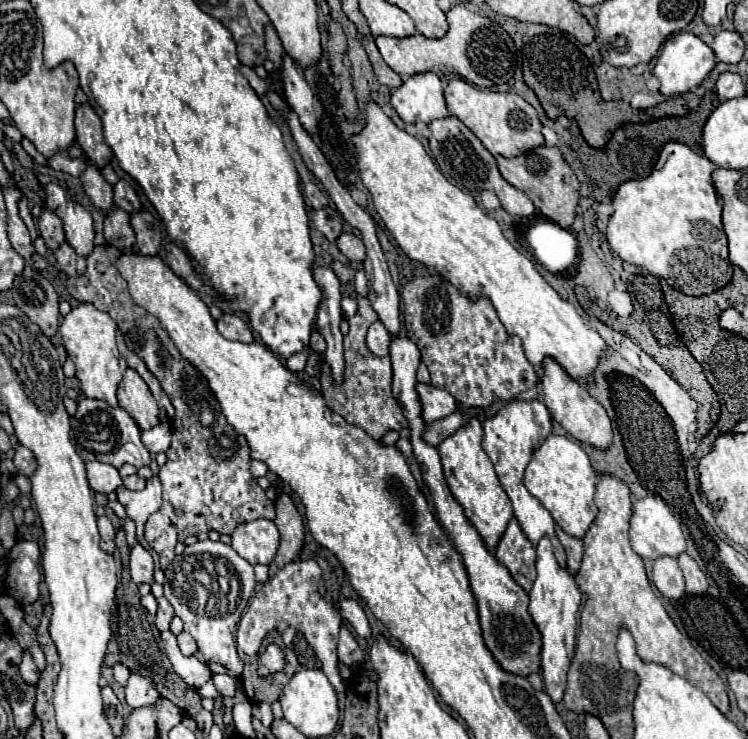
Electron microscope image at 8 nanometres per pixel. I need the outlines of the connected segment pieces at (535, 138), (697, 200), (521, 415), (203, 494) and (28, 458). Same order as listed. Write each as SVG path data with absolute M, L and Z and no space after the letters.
M456 77L444 86L444 98L448 114L466 124L494 156L500 154L504 158L514 158L544 144L544 136L540 132L542 124L536 116L536 110L514 92L484 92L466 79Z
M664 144L652 172L640 180L626 180L614 194L614 214L606 236L610 248L626 262L664 279L688 296L712 294L732 278L726 234L722 230L722 200L712 184L714 164L694 154L686 144Z
M514 400L510 404L506 404L504 408L500 408L492 418L486 418L484 422L484 440L482 440L482 448L488 454L488 458L494 464L496 476L504 488L504 492L508 494L512 508L514 508L514 518L518 520L524 536L534 544L534 548L538 546L540 538L548 536L552 540L554 546L554 556L558 560L558 564L562 568L566 568L566 552L556 536L556 524L554 518L550 516L550 512L526 490L524 486L524 470L530 464L534 450L540 448L540 444L544 444L544 440L550 436L552 432L552 418L548 408L540 402L540 400Z
M96 246L86 260L86 272L82 276L67 278L67 290L78 302L90 302L118 322L128 348L136 352L146 362L148 370L160 380L176 410L172 442L166 452L168 462L158 474L164 504L160 512L148 518L144 530L146 542L160 556L160 568L166 570L174 560L174 546L178 542L184 542L192 534L210 530L232 534L240 524L258 518L274 520L274 502L266 498L266 492L250 474L250 446L246 438L226 422L206 378L190 362L186 366L186 360L174 342L170 344L168 332L162 330L160 320L130 298L126 280L116 268L118 256L120 252L114 246Z
M18 446L18 448L16 448L14 464L16 464L18 472L24 474L24 476L32 476L32 474L36 472L36 460L34 460L34 454L32 454L26 446Z

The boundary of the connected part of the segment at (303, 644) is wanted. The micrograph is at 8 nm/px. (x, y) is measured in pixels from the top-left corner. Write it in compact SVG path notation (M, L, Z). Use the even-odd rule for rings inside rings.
M296 634L296 638L294 638L294 652L296 652L296 656L298 656L302 666L310 669L320 667L312 648L308 646L308 642L306 642L306 638L302 634Z

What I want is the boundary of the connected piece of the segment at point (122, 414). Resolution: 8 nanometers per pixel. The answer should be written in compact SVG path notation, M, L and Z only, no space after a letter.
M82 398L78 402L78 410L76 410L76 416L72 418L72 432L70 432L72 444L84 462L96 460L96 462L110 464L114 468L120 468L122 464L132 464L136 468L150 466L152 458L146 446L142 444L140 434L142 432L138 424L126 410L106 408L106 402L90 400L90 398Z

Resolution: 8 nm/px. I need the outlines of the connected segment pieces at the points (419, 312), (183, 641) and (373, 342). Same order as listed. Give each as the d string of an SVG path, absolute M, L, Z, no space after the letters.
M434 274L410 280L402 290L402 300L404 300L406 334L418 346L422 362L430 370L432 386L450 392L464 408L488 408L492 404L510 402L520 392L534 388L538 384L538 376L524 356L520 338L506 334L502 322L496 316L496 310L486 298L470 302L448 280Z
M180 632L178 634L178 646L180 646L184 656L194 656L198 652L198 646L196 646L194 638L188 632Z
M376 320L370 328L368 328L368 336L366 336L366 346L374 356L386 356L388 348L390 348L392 336L388 334L388 330L384 328L384 324L380 320Z

